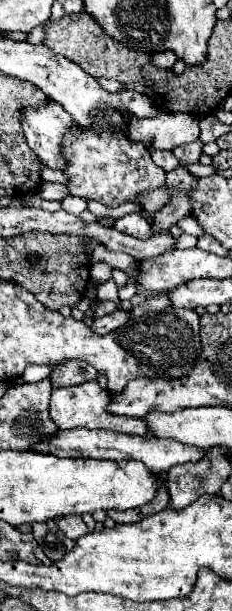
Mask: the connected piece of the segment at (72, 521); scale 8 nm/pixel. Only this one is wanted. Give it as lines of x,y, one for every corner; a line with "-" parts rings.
69,514
69,516
57,518
57,526
59,526
61,532
63,532
67,538
71,538
71,540
77,540
79,536
83,536
83,532
87,532
85,522
83,522
81,516
77,516
77,514

